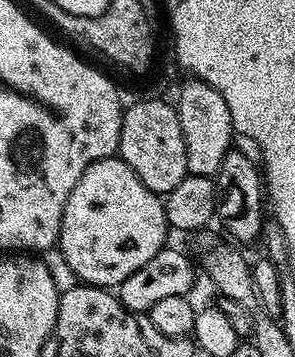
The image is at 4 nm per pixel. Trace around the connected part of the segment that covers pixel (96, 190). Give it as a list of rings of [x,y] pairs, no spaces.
[[[119,156],[95,161],[78,179],[60,224],[58,247],[64,263],[81,282],[101,287],[119,287],[149,259],[154,259],[170,234],[163,200],[151,193]]]

